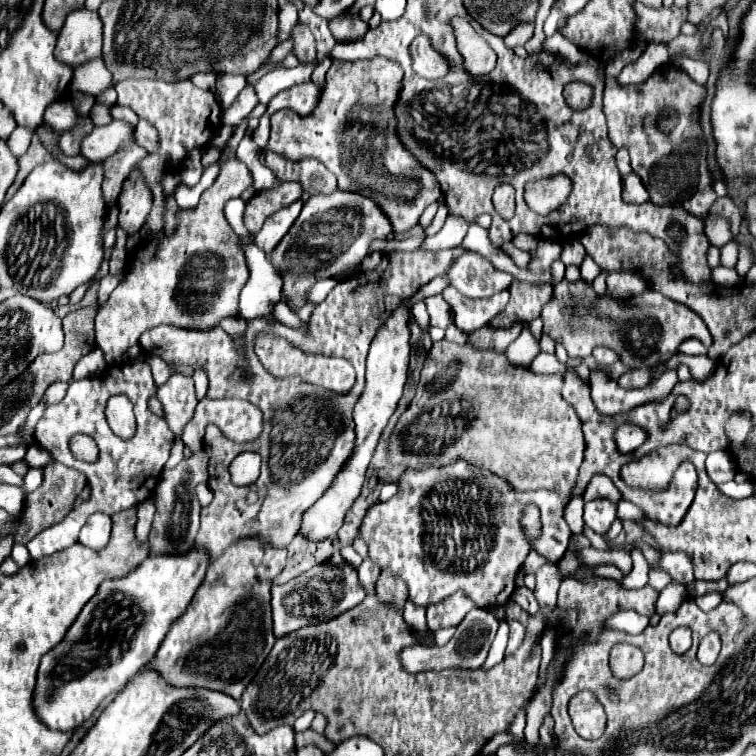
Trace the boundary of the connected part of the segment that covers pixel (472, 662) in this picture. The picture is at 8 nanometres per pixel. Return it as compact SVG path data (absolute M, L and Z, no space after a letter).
M474 608L466 614L466 618L458 624L456 634L452 636L452 640L446 646L426 646L426 644L414 644L414 646L406 646L398 652L398 660L402 664L402 668L410 674L418 674L424 670L446 670L446 668L466 668L466 670L474 670L480 668L486 660L486 654L490 650L490 644L496 636L498 630L498 618L494 618L494 614L490 610L482 610L482 608Z

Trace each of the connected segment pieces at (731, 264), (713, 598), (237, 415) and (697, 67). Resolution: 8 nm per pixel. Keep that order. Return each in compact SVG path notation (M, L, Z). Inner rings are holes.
M731 241L721 247L721 265L728 268L734 268L738 259L738 248L738 243L736 241Z
M711 592L704 596L695 598L694 601L701 610L709 611L716 608L722 602L722 593Z
M202 398L196 406L194 418L184 430L184 444L190 450L199 451L203 448L204 432L208 424L216 424L225 436L237 443L252 442L252 438L262 434L262 410L258 410L254 404L244 402L244 400L208 400Z
M681 57L676 59L673 65L684 70L696 83L703 86L706 84L709 77L709 63L707 61Z

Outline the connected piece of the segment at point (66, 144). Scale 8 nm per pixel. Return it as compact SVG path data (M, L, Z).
M84 114L82 118L84 118L84 120L80 120L78 126L74 126L72 130L68 130L66 134L60 136L60 148L62 148L62 152L64 152L66 156L76 156L76 154L80 154L82 138L84 138L86 134L90 134L90 130L94 128L94 124L92 124L92 120L90 120L88 114Z

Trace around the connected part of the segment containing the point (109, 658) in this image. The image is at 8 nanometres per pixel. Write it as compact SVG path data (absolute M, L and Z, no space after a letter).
M194 546L190 554L170 558L146 558L128 576L118 580L104 580L98 592L86 602L78 618L72 622L62 642L54 646L50 652L46 652L40 660L36 688L32 694L32 708L38 720L50 730L72 732L98 710L104 698L122 692L128 680L134 674L138 674L142 666L154 656L162 638L166 636L170 622L186 610L208 570L208 564L210 560L206 550Z

